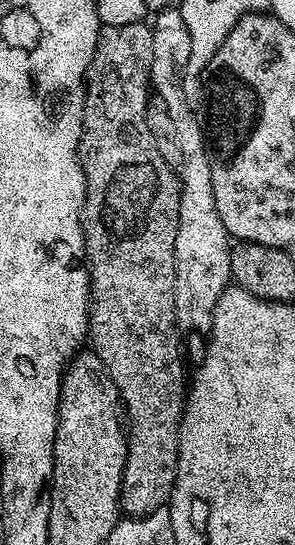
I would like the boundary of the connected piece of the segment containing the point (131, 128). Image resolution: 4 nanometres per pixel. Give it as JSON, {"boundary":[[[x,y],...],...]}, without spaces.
{"boundary":[[[147,21],[134,24],[118,24],[117,26],[101,25],[96,51],[92,63],[88,65],[86,89],[84,92],[84,119],[80,133],[80,149],[78,157],[82,164],[82,172],[86,182],[86,196],[80,213],[80,223],[84,233],[84,256],[88,268],[88,332],[91,349],[99,358],[104,359],[106,368],[120,390],[123,409],[126,411],[126,426],[128,439],[128,459],[124,469],[124,479],[120,489],[120,509],[127,517],[141,518],[161,509],[171,499],[176,469],[178,468],[178,444],[180,443],[180,421],[184,415],[184,399],[186,397],[186,370],[180,359],[181,331],[176,325],[176,309],[174,308],[174,240],[178,236],[178,208],[180,207],[180,180],[177,171],[162,156],[158,156],[158,148],[154,148],[154,140],[150,132],[144,129],[142,116],[148,107],[150,97],[150,60],[152,59],[152,28]]]}

